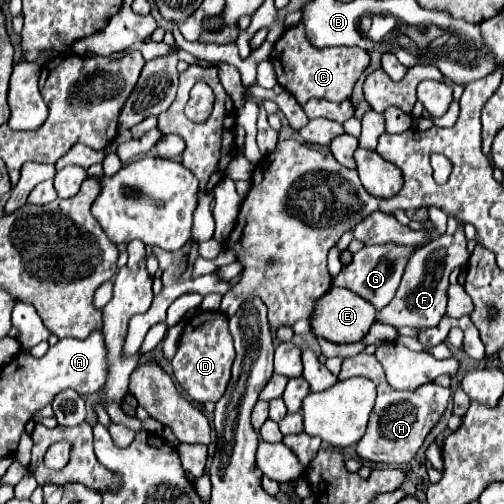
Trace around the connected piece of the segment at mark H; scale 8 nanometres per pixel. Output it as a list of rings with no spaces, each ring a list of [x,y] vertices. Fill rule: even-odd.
[[[366,352],[342,362],[342,372],[338,378],[346,380],[346,378],[354,378],[354,376],[364,376],[364,378],[374,380],[376,388],[378,388],[378,398],[376,398],[376,406],[374,406],[370,422],[368,422],[368,430],[366,430],[364,438],[356,444],[358,456],[364,460],[370,460],[370,462],[380,462],[380,464],[410,462],[416,456],[418,448],[424,444],[430,430],[438,424],[440,416],[444,414],[448,400],[452,396],[452,390],[442,388],[434,382],[428,382],[428,384],[420,386],[416,392],[394,392],[394,388],[390,388],[384,378],[382,364],[376,360],[376,356],[370,356]]]

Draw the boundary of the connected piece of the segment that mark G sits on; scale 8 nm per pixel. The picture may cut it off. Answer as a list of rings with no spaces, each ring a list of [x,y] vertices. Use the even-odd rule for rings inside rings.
[[[376,244],[376,246],[366,246],[360,252],[354,254],[352,264],[344,266],[342,272],[334,278],[336,286],[344,286],[352,290],[354,294],[362,296],[370,304],[374,304],[376,310],[382,310],[396,294],[396,288],[402,280],[404,268],[408,264],[408,256],[420,246],[400,246],[400,244]]]

